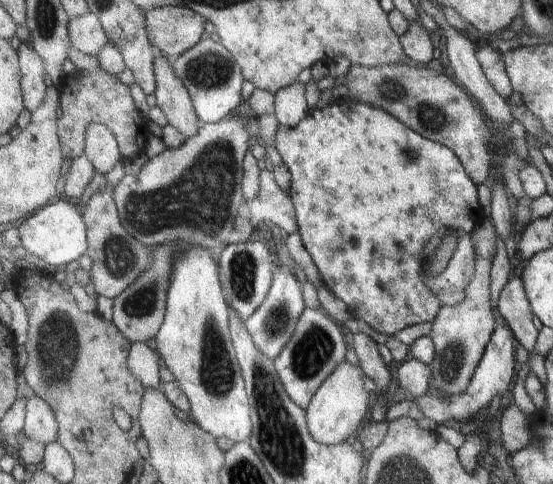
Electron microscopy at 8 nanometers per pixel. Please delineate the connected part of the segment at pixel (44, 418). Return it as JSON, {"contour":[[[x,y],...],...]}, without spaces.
{"contour":[[[34,394],[28,400],[23,433],[45,446],[59,439],[59,423],[47,401]]]}

